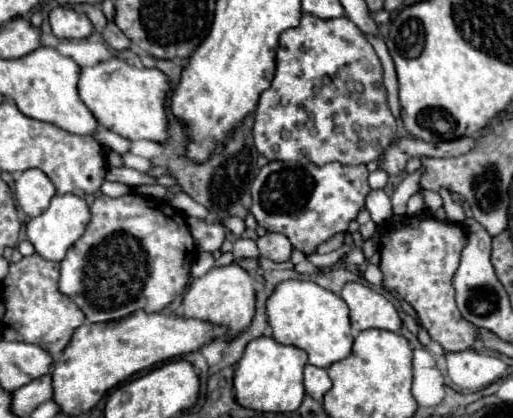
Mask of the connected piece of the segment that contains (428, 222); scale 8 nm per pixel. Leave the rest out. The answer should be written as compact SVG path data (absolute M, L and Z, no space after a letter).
M432 212L404 216L400 228L394 228L388 222L380 234L380 270L384 274L384 288L416 310L420 326L444 348L444 352L462 352L474 348L480 340L478 328L464 320L454 300L452 280L462 256L462 244L466 244L466 228L450 220L440 222Z

